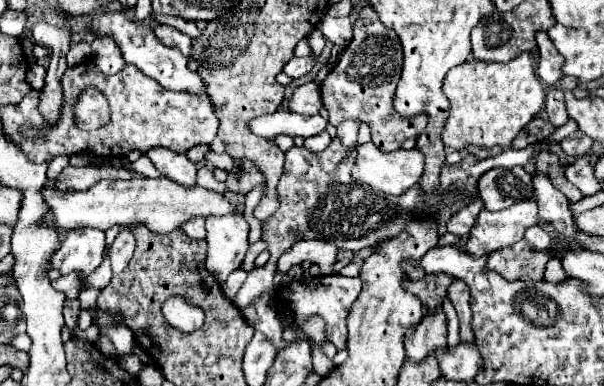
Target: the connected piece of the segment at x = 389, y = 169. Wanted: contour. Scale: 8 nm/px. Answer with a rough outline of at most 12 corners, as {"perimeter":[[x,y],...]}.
{"perimeter":[[357,145],[351,171],[387,195],[401,195],[419,181],[423,153],[381,153]]}

